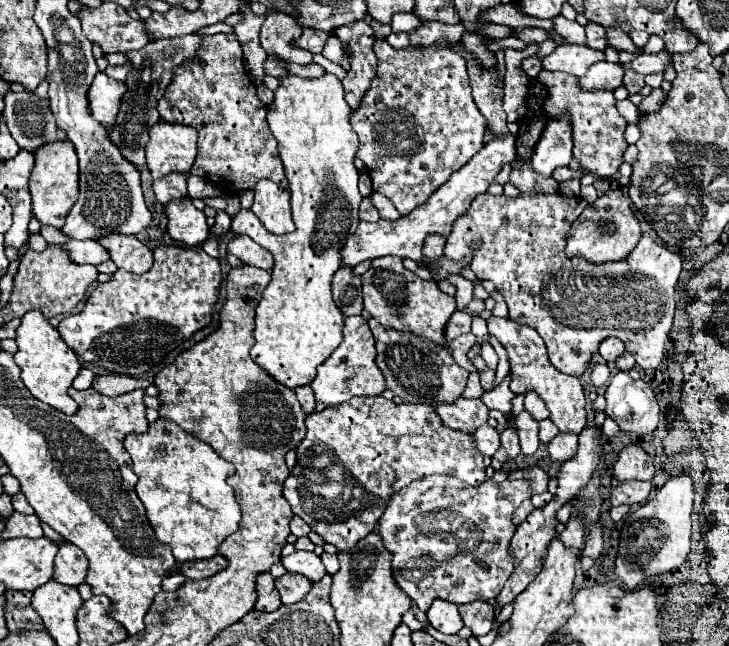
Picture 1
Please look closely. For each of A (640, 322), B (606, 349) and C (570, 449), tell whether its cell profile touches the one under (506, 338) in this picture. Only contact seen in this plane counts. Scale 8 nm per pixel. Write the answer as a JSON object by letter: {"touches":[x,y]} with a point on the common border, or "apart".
{"A":{"touches":[545,346]},"B":"apart","C":{"touches":[569,432]}}

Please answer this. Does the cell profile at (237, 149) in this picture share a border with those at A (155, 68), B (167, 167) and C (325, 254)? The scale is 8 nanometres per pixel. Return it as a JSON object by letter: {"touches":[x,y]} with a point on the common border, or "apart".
{"A":{"touches":[174,74]},"B":{"touches":[197,136]},"C":{"touches":[277,146]}}

